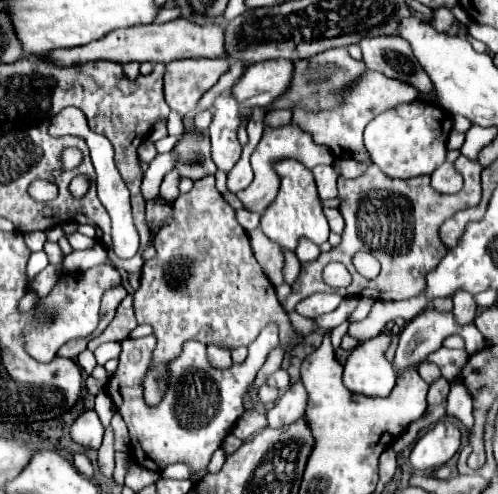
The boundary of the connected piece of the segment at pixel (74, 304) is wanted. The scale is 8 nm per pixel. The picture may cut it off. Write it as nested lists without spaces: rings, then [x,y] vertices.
[[[96,265],[84,273],[76,275],[62,275],[54,287],[54,291],[46,297],[52,299],[50,307],[56,309],[56,315],[44,323],[44,325],[34,325],[26,329],[24,339],[26,339],[26,351],[32,355],[36,361],[48,363],[56,357],[56,351],[70,339],[80,339],[88,337],[96,325],[98,325],[98,307],[100,307],[100,297],[106,289],[120,285],[120,275],[114,267],[110,265]]]

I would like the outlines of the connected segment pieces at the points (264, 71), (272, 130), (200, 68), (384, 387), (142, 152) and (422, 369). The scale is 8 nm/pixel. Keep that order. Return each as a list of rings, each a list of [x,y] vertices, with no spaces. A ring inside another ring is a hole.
[[[274,59],[260,61],[246,69],[238,83],[232,87],[232,95],[240,107],[268,107],[278,97],[286,95],[294,77],[294,61]]]
[[[288,123],[282,127],[264,127],[264,135],[250,157],[252,169],[254,169],[254,181],[250,183],[250,187],[246,191],[238,193],[238,199],[244,203],[246,209],[262,213],[274,201],[274,197],[278,193],[278,185],[280,185],[280,177],[278,177],[274,165],[282,159],[296,159],[296,161],[304,163],[308,169],[312,169],[316,165],[332,165],[332,153],[326,147],[316,145],[312,141],[310,133],[302,131],[296,123]]]
[[[180,59],[180,61],[172,61],[166,65],[166,75],[164,75],[164,95],[166,95],[166,103],[172,111],[178,113],[188,113],[192,109],[196,109],[200,97],[212,87],[216,85],[216,81],[230,69],[230,61],[228,59]]]
[[[390,333],[358,343],[344,365],[344,385],[358,395],[388,397],[396,385],[396,373],[384,357]]]
[[[146,139],[146,141],[138,147],[138,157],[140,157],[140,161],[150,163],[156,155],[158,155],[158,151],[156,151],[156,147],[154,147],[154,143],[152,143],[150,139]]]
[[[420,365],[418,367],[418,373],[420,373],[420,377],[426,381],[426,383],[434,383],[436,379],[440,379],[440,369],[436,367],[436,365]]]

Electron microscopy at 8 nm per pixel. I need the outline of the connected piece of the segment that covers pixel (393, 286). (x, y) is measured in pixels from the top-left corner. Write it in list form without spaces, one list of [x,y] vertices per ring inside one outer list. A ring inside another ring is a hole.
[[[460,155],[456,159],[456,169],[464,177],[464,187],[456,195],[436,193],[430,187],[430,177],[414,177],[410,181],[402,181],[386,177],[376,165],[372,165],[366,171],[366,175],[358,179],[338,177],[338,199],[340,199],[338,209],[346,221],[342,243],[330,249],[328,253],[320,253],[316,261],[302,265],[300,277],[292,285],[292,293],[286,299],[284,309],[292,313],[296,303],[306,299],[308,295],[318,291],[332,291],[332,287],[328,287],[322,279],[322,269],[330,261],[344,263],[352,275],[352,283],[346,289],[334,289],[344,297],[356,295],[356,297],[370,297],[376,301],[404,301],[422,295],[422,289],[426,289],[426,273],[430,273],[430,269],[434,269],[446,255],[446,247],[438,237],[440,225],[456,211],[478,205],[480,201],[482,165],[478,161]],[[356,251],[368,251],[380,261],[382,271],[376,279],[370,281],[356,273],[356,269],[352,267],[352,255]]]

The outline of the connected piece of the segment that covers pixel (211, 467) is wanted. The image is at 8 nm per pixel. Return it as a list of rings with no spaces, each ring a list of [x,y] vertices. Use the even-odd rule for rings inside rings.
[[[219,448],[216,450],[216,453],[212,455],[210,463],[208,463],[208,473],[218,473],[218,471],[222,469],[224,461],[226,461],[226,451],[224,451],[223,448]]]

